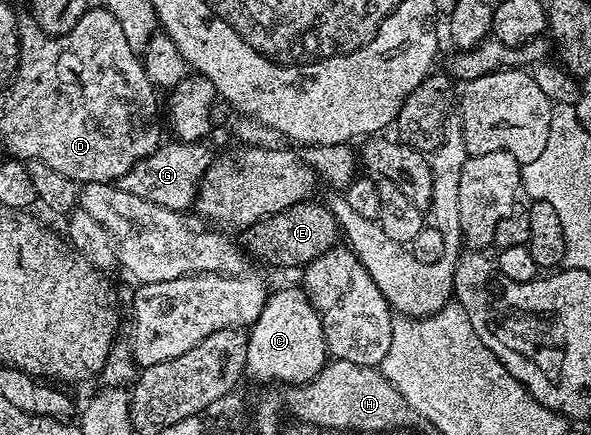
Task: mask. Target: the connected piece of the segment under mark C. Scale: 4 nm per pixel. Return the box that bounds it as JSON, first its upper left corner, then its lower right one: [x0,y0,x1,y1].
[247,286,329,385]

